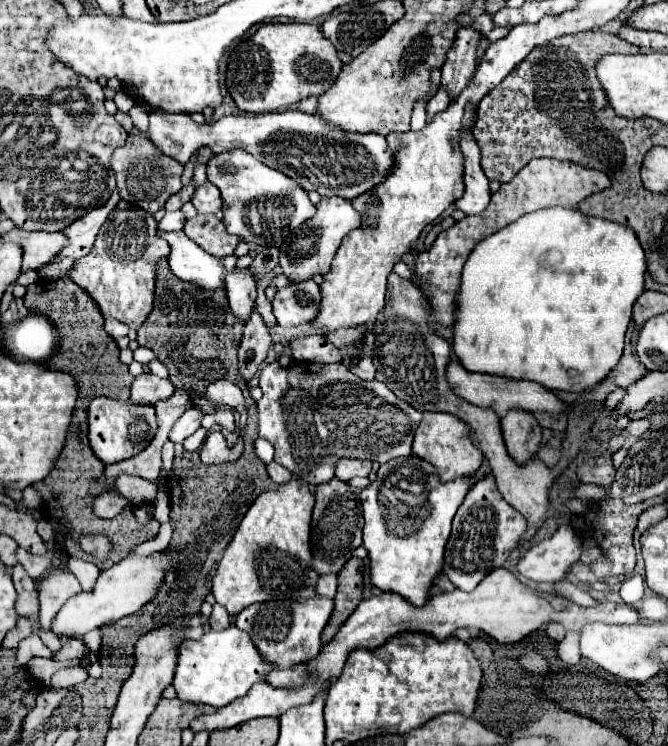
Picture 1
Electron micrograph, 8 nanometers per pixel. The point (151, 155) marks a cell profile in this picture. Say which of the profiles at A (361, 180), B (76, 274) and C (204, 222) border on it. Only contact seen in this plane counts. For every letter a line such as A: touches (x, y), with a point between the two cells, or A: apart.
A: touches (163, 151)
B: touches (137, 206)
C: apart

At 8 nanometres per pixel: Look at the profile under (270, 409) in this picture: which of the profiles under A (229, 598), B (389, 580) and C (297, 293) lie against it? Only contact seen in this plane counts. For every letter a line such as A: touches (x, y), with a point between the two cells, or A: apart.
A: touches (301, 479)
B: touches (396, 458)
C: apart

